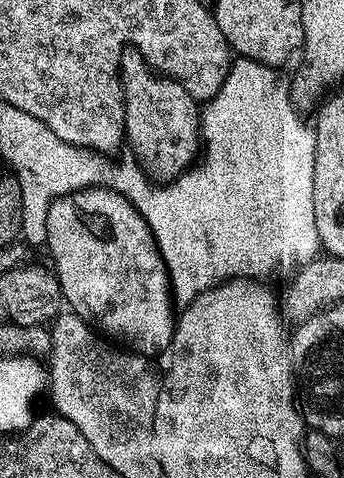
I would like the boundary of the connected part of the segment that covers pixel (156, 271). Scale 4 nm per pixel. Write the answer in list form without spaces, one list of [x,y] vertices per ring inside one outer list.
[[[109,187],[81,189],[67,197],[55,197],[46,216],[44,249],[54,260],[52,272],[58,278],[62,300],[69,312],[83,317],[99,334],[121,343],[129,352],[154,359],[157,353],[165,354],[169,350],[176,320],[170,277],[166,274],[166,265],[158,254],[158,245],[148,223],[127,197]]]

